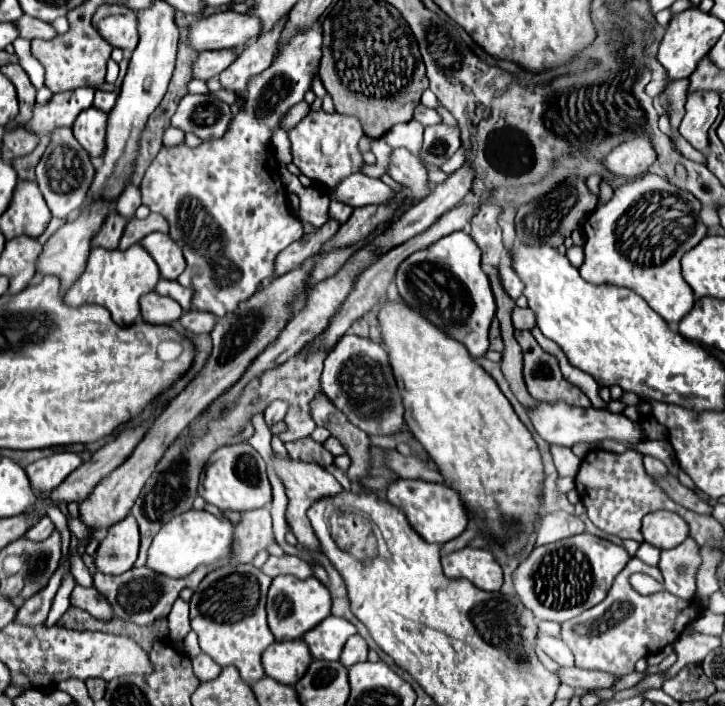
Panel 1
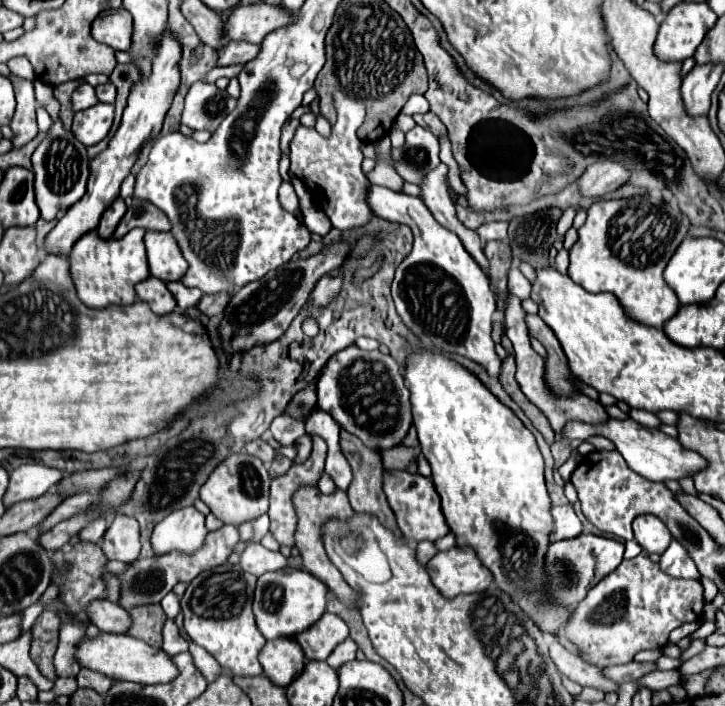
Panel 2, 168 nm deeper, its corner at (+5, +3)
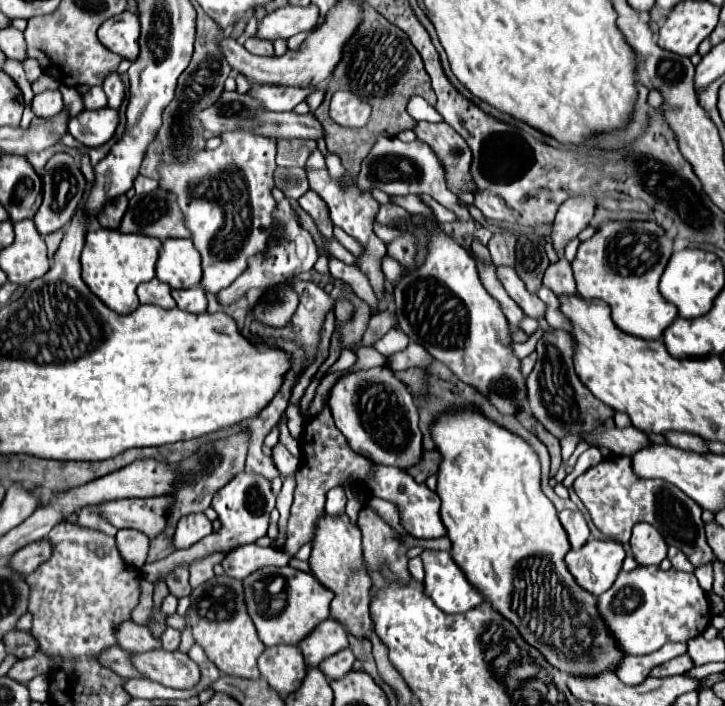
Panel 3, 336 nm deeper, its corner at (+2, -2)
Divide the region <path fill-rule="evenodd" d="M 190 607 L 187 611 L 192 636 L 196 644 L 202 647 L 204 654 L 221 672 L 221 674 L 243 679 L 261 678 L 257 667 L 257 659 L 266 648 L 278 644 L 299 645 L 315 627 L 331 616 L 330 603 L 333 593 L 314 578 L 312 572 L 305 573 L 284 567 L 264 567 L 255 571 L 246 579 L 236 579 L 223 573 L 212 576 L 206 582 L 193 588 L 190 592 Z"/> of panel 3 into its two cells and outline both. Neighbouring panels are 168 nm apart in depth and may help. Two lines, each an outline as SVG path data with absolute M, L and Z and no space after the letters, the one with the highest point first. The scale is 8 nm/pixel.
M290 565L264 567L246 577L243 583L248 614L266 648L278 644L299 645L315 627L331 616L333 593L318 582L312 572L305 573Z
M225 573L212 576L199 587L193 588L189 597L187 617L194 641L202 647L206 657L218 667L221 674L243 679L261 678L257 659L266 646L260 641L254 622L248 614L243 580Z

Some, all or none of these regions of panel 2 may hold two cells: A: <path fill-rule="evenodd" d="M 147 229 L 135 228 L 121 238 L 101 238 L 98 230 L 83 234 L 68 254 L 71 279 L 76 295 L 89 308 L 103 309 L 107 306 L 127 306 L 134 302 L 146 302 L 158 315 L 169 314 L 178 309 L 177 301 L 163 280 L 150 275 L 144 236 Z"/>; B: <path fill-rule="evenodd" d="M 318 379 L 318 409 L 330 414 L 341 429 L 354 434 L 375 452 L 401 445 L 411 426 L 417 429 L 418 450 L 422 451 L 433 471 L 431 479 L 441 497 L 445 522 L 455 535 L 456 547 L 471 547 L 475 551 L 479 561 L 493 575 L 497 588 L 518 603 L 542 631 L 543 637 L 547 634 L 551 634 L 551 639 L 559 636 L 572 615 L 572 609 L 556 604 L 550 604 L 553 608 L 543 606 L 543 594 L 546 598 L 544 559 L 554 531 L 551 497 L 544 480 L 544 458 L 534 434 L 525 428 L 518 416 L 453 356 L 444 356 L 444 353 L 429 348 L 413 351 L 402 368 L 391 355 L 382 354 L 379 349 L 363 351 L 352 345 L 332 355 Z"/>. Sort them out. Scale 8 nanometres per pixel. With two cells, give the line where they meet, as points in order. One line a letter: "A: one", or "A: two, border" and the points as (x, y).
A: two, border (149, 274), (133, 287), (137, 299)
B: two, border (403, 368), (403, 379), (409, 390), (411, 423), (413, 425)

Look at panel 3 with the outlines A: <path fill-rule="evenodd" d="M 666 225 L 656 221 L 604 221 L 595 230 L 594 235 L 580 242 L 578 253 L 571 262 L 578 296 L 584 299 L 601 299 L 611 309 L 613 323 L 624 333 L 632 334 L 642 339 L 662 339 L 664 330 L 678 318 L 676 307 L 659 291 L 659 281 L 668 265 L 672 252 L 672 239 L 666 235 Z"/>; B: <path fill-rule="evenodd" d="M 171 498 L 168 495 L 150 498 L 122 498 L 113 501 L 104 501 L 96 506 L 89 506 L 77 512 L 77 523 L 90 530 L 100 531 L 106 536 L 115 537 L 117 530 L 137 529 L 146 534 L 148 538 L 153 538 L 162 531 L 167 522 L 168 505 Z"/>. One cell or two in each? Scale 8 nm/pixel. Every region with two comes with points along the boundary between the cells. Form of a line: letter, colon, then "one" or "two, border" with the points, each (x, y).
A: one
B: two, border (94, 506), (93, 510), (116, 530)

